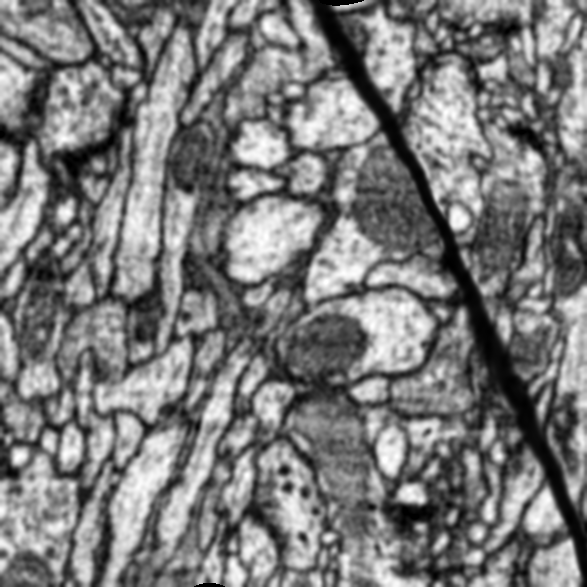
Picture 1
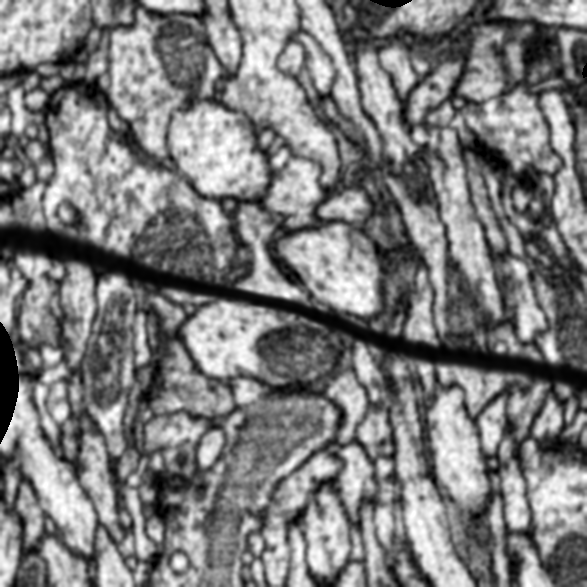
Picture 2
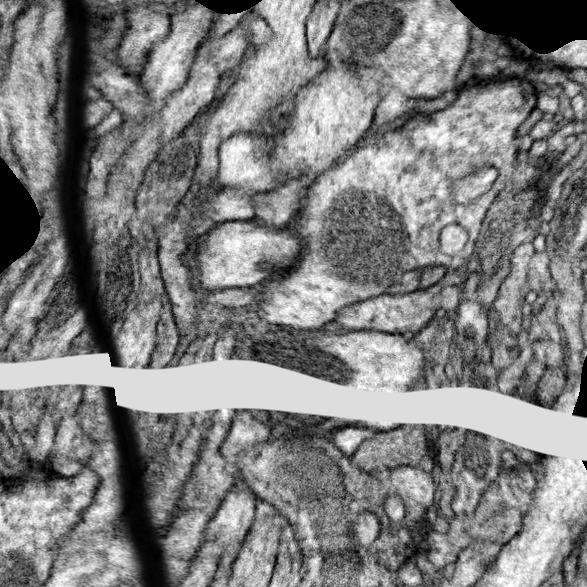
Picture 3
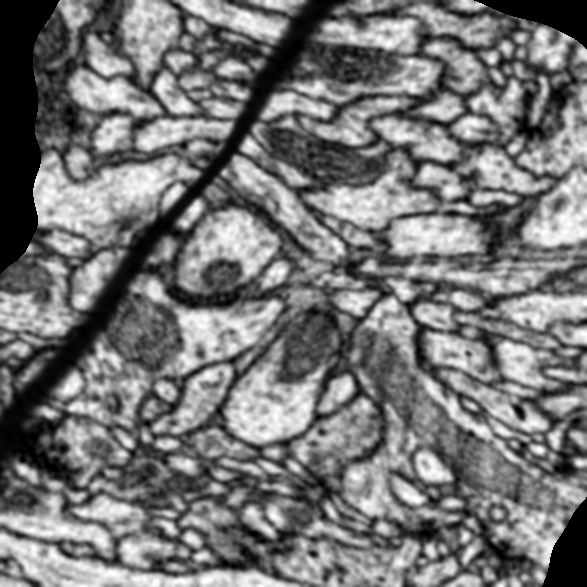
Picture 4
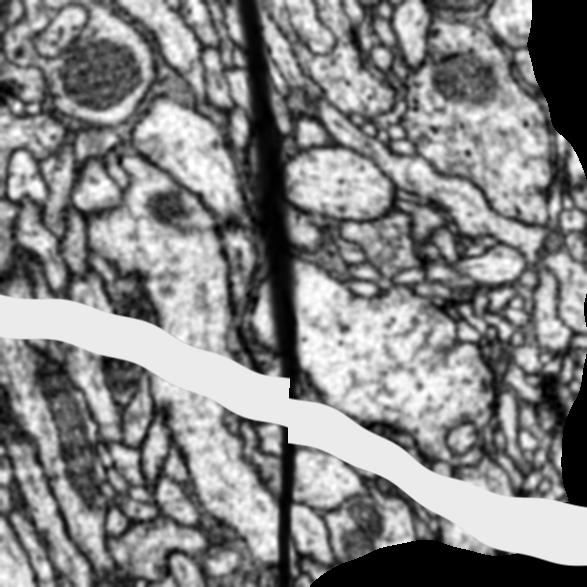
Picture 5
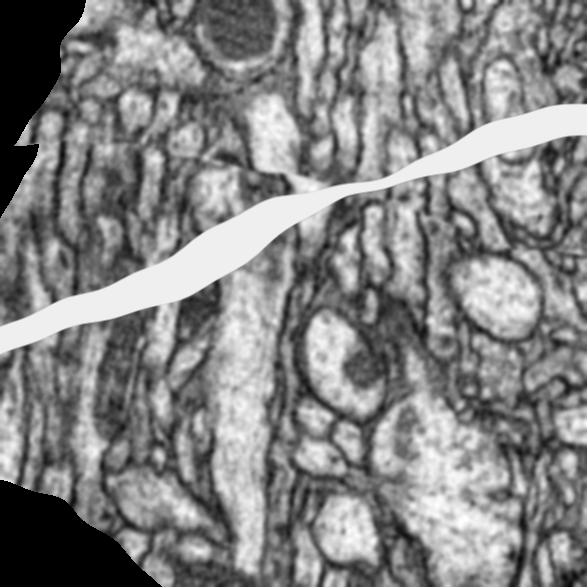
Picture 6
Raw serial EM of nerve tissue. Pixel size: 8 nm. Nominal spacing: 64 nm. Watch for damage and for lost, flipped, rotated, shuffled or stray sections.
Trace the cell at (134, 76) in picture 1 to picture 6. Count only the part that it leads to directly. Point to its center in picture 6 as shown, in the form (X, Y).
(119, 455)

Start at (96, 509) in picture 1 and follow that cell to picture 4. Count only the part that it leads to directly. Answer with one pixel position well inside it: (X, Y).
(492, 166)

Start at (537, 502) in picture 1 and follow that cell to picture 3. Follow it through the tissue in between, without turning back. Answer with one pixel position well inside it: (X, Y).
(570, 478)

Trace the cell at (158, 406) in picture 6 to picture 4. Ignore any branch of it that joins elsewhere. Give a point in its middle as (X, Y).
(218, 107)

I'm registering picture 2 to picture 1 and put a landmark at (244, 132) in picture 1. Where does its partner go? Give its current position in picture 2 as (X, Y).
(317, 177)

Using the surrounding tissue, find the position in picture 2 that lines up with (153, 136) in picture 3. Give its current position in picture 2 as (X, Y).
(387, 154)

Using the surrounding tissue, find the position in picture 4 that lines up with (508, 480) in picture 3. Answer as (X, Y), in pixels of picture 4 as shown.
(299, 554)

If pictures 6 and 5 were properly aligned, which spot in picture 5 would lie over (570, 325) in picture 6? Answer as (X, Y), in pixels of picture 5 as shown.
(437, 186)

